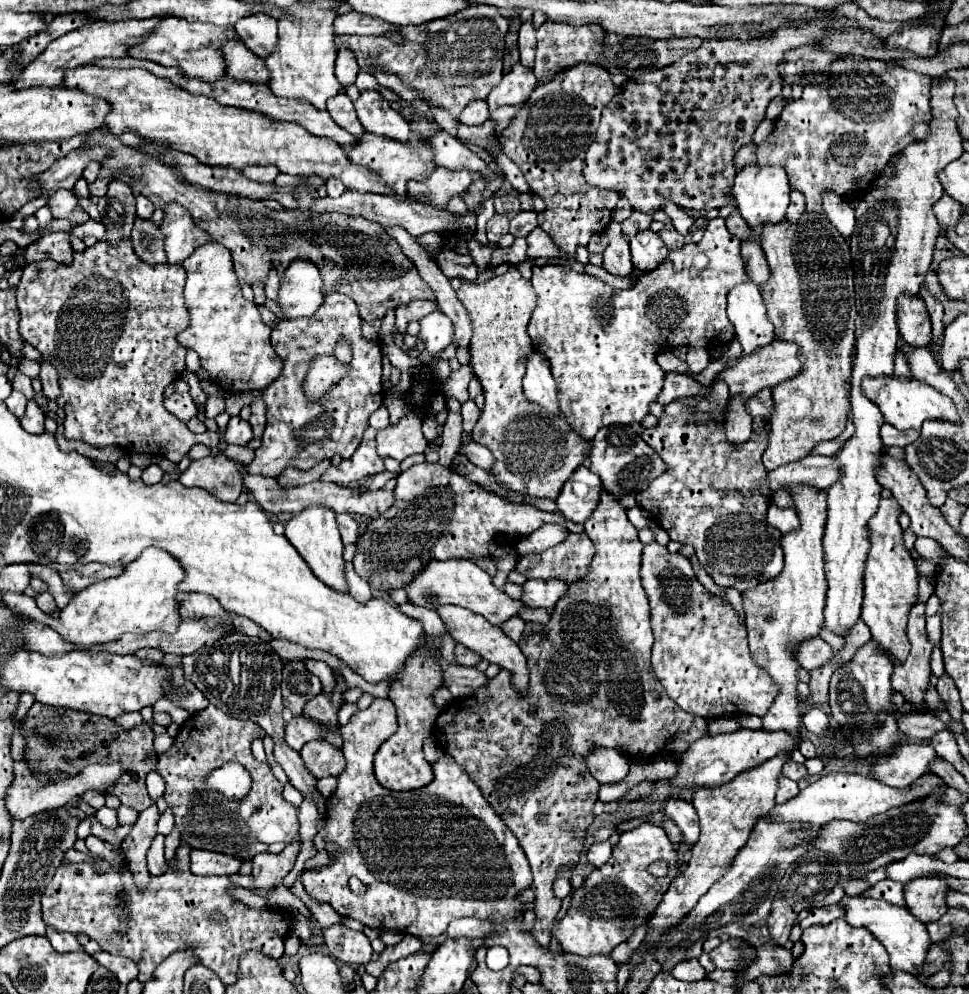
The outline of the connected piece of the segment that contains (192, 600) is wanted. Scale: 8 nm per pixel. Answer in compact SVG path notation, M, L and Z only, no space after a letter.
M185 594L179 596L181 604L179 604L179 614L181 618L191 618L191 620L199 620L199 618L209 618L209 616L219 616L219 618L227 618L227 610L223 606L219 606L219 602L211 596L205 594Z

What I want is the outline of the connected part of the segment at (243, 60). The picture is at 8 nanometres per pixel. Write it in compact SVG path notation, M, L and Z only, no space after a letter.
M227 40L223 44L223 60L227 76L241 82L259 82L269 84L271 72L265 66L265 60L253 54L241 40Z

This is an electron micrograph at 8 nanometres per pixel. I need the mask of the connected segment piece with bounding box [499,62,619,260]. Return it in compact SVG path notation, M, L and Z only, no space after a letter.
M581 62L573 68L557 72L553 80L539 84L535 92L529 96L529 100L517 110L511 124L499 136L503 152L521 168L533 194L537 194L545 202L545 210L537 214L538 226L553 238L553 242L563 250L563 254L567 254L569 260L575 260L575 248L579 244L587 244L593 234L603 232L603 228L607 228L607 224L611 222L611 212L619 200L619 192L595 188L587 184L583 176L585 152L591 146L591 140L599 126L601 112L617 92L619 88L611 82L607 70L603 70L601 66Z

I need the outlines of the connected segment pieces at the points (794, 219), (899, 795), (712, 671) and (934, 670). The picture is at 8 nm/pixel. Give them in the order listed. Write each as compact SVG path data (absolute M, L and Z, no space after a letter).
M791 190L791 204L789 204L789 208L787 208L787 222L797 224L799 218L801 218L801 214L803 214L803 210L805 210L803 194Z
M831 772L827 776L821 776L819 780L811 782L807 788L803 788L795 798L787 800L785 804L777 804L771 808L767 816L761 816L767 822L799 822L809 824L811 828L821 828L833 820L853 820L861 822L875 814L887 812L891 806L905 804L905 800L915 800L915 796L927 796L935 784L943 784L943 780L935 774L923 774L907 788L891 788L871 776L861 776L857 772Z
M657 542L643 546L641 560L641 580L651 604L651 628L655 634L651 666L667 696L677 702L685 712L703 718L721 718L737 714L757 714L763 716L771 706L771 696L775 696L775 684L767 672L751 660L747 644L747 628L741 622L737 610L723 602L719 596L705 590L705 586L691 576L691 562L681 554L671 554L665 546Z
M935 646L933 654L931 654L931 674L937 676L937 678L941 678L945 674L945 670L943 670L943 656L941 656L941 648L939 646Z

